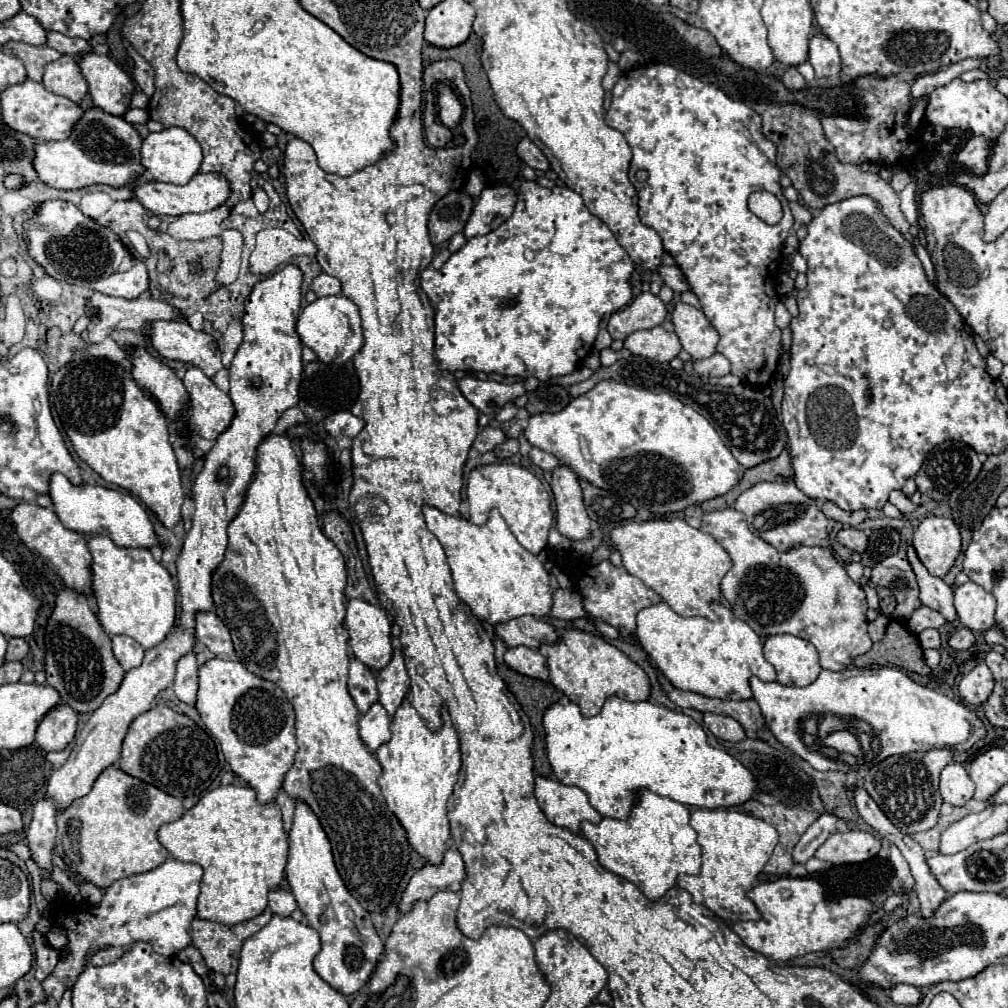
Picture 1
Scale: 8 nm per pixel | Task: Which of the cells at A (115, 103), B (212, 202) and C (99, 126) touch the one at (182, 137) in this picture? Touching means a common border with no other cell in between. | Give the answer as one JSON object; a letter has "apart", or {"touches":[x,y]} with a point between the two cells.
{"A":"apart","B":{"touches":[174,183]},"C":{"touches":[140,155]}}

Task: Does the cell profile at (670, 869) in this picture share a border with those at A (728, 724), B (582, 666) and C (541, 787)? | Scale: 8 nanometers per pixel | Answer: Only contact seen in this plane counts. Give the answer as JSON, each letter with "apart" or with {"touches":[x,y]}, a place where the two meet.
{"A":"apart","B":"apart","C":{"touches":[588,821]}}

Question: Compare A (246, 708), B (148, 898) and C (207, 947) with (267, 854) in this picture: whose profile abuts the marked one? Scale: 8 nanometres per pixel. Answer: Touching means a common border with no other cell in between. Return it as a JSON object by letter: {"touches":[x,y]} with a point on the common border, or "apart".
{"A":{"touches":[255,794]},"B":{"touches":[200,881]},"C":{"touches":[234,923]}}

